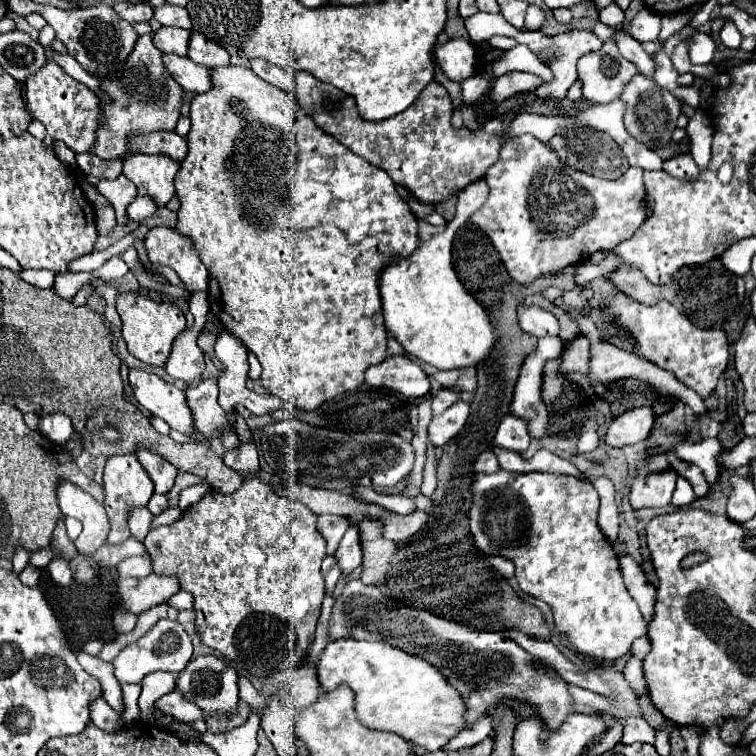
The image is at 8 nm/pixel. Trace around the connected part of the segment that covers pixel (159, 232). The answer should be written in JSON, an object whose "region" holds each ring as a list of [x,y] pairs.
{"region":[[[155,227],[147,233],[145,237],[145,247],[147,247],[147,253],[149,253],[149,259],[153,263],[161,263],[161,265],[169,265],[177,277],[183,281],[183,287],[189,291],[189,293],[195,293],[195,291],[207,291],[207,269],[205,265],[199,261],[197,253],[195,253],[195,247],[191,245],[191,241],[183,241],[183,235],[175,233],[173,229],[169,227]]]}

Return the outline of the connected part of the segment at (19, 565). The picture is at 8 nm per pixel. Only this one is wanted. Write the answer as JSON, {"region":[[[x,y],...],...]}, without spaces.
{"region":[[[17,549],[17,553],[15,553],[15,557],[13,557],[13,573],[15,575],[19,575],[23,569],[25,569],[25,565],[27,565],[27,561],[29,561],[29,551],[25,551],[25,549]]]}

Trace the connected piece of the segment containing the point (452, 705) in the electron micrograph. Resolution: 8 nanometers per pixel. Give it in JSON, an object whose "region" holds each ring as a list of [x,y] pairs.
{"region":[[[331,641],[317,663],[317,677],[323,691],[333,691],[337,685],[353,689],[357,717],[365,727],[397,733],[427,751],[439,751],[455,733],[459,733],[459,729],[463,729],[463,699],[447,685],[445,677],[427,661],[383,641]]]}

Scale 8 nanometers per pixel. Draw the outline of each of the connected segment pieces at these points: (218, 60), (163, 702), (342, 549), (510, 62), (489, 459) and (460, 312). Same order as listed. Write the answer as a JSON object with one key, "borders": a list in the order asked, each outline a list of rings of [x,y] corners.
{"borders":[[[[199,33],[191,35],[189,59],[199,63],[199,65],[205,65],[209,69],[217,69],[217,67],[227,67],[229,65],[229,53],[221,45],[215,45],[213,41],[205,39]]],[[[177,689],[167,693],[165,697],[159,697],[155,701],[155,709],[165,715],[171,715],[175,719],[181,719],[181,721],[203,719],[203,713],[199,713],[199,707],[191,705],[191,701],[187,701]]],[[[349,525],[347,533],[343,535],[339,549],[335,551],[333,557],[345,577],[349,577],[361,565],[363,553],[361,553],[361,545],[359,545],[359,533],[355,533],[355,525]]],[[[517,45],[509,51],[503,51],[491,67],[495,77],[507,75],[511,71],[527,71],[527,73],[539,75],[543,81],[551,79],[551,69],[525,45]]],[[[485,451],[485,455],[477,461],[475,475],[477,475],[477,473],[495,473],[495,471],[499,471],[499,469],[501,469],[501,467],[499,467],[499,461],[497,461],[495,453],[493,453],[493,451]]],[[[457,217],[449,223],[447,231],[435,235],[431,241],[421,241],[411,257],[393,261],[381,273],[379,281],[387,329],[407,353],[445,371],[479,365],[489,359],[499,341],[487,309],[475,301],[453,271],[451,245],[459,225],[461,221]]]]}

